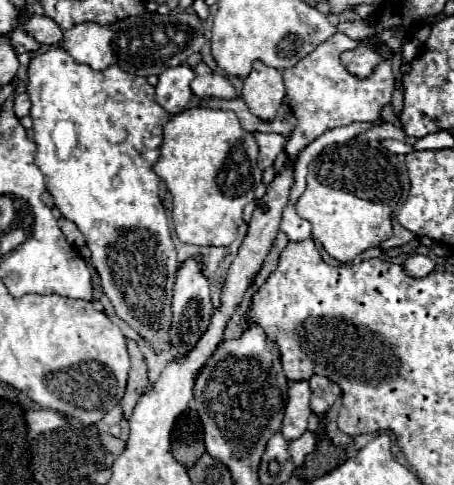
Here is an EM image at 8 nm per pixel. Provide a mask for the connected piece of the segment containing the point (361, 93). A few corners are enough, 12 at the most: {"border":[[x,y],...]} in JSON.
{"border":[[335,33],[283,71],[297,127],[285,153],[327,129],[377,121],[393,93],[391,53],[359,79]]}

